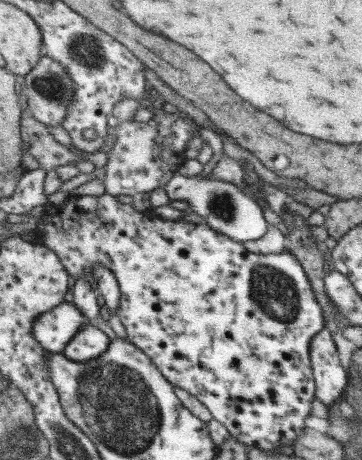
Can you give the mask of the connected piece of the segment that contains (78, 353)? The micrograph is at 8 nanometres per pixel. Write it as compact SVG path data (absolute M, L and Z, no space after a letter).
M94 324L85 325L66 347L64 354L73 361L88 362L108 351L111 339Z

